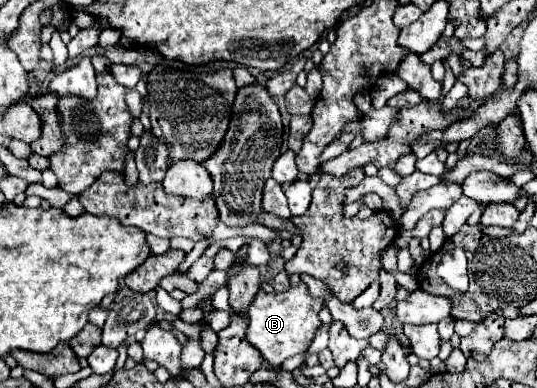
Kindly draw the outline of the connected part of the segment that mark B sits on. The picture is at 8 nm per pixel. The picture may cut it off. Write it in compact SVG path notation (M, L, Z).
M301 283L299 287L291 287L285 293L259 291L247 309L247 315L249 315L247 339L253 347L261 351L261 355L271 367L279 367L287 357L305 353L309 349L315 337L315 331L321 325L319 321L321 307L323 307L323 301L309 297L305 283Z

